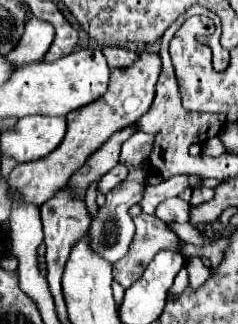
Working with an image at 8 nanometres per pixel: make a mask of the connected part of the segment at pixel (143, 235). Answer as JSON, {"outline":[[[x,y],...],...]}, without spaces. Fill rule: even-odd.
{"outline":[[[140,214],[134,218],[136,234],[130,244],[128,254],[114,264],[114,280],[120,282],[124,288],[130,288],[142,274],[144,268],[152,262],[152,258],[160,250],[178,250],[180,238],[156,216]]]}

